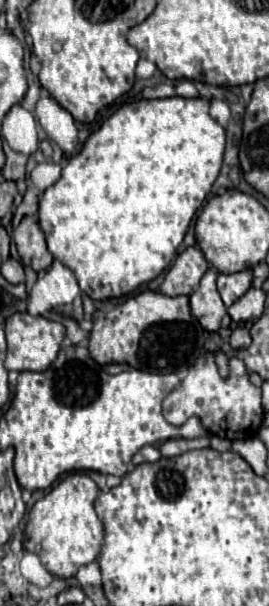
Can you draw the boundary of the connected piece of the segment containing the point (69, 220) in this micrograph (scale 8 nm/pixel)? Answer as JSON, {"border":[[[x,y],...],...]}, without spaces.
{"border":[[[166,97],[166,99],[152,99],[152,101],[140,99],[136,103],[120,107],[108,121],[102,123],[102,127],[98,131],[94,131],[86,139],[80,153],[76,153],[68,159],[66,167],[62,169],[62,177],[52,187],[48,187],[44,191],[44,197],[40,199],[40,207],[38,207],[40,229],[46,235],[46,243],[48,243],[50,253],[54,255],[54,259],[68,265],[68,269],[72,269],[72,273],[76,273],[80,289],[94,301],[102,301],[102,299],[110,299],[110,297],[122,297],[122,295],[132,293],[138,285],[156,279],[170,265],[172,257],[176,255],[178,245],[182,243],[182,239],[186,235],[186,229],[188,229],[192,217],[202,207],[212,183],[216,181],[216,177],[220,173],[222,155],[224,155],[224,129],[210,117],[210,101],[204,99],[204,97],[196,97],[196,99]]]}

